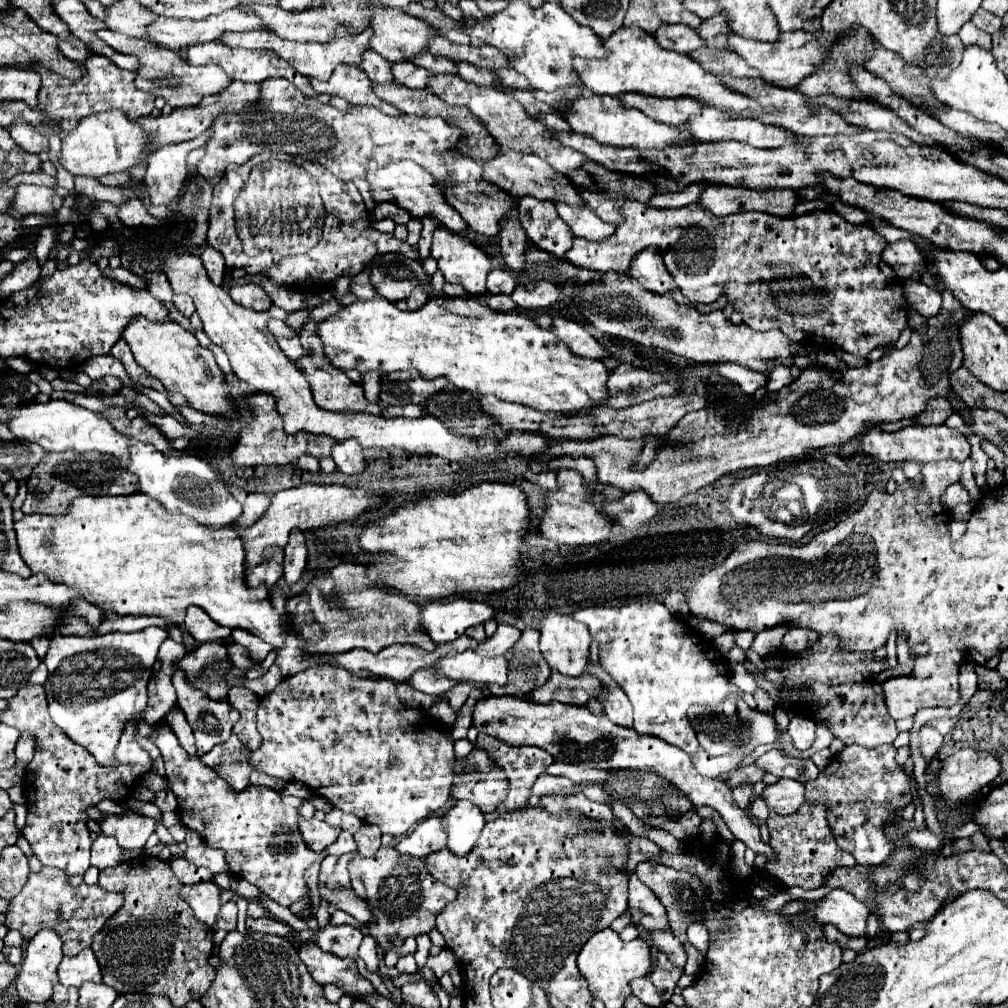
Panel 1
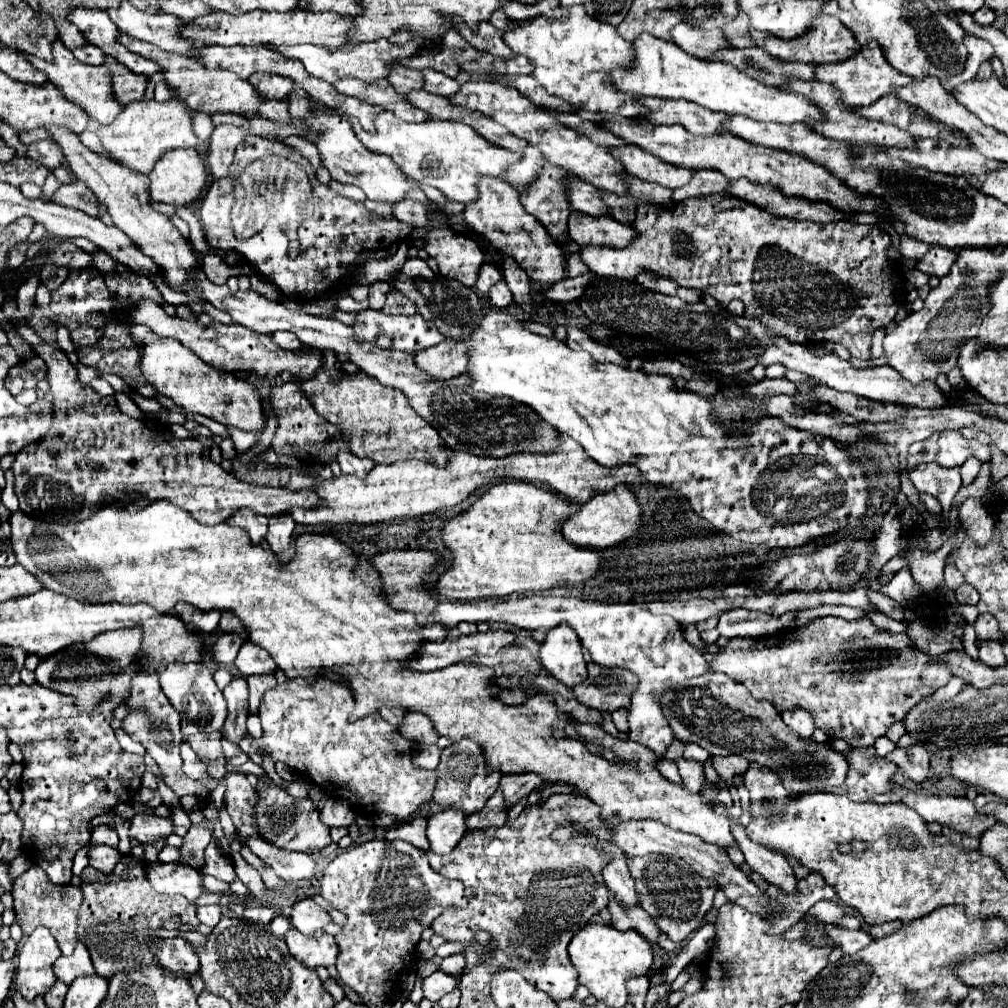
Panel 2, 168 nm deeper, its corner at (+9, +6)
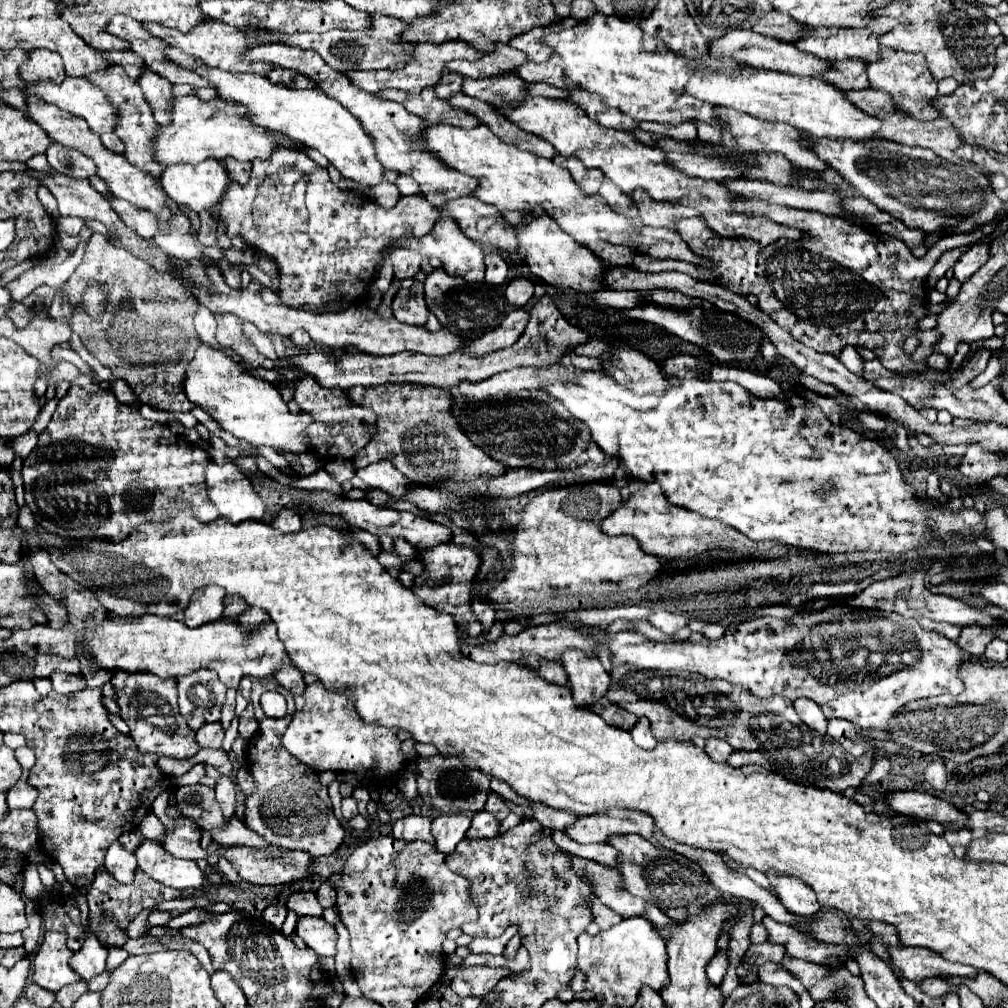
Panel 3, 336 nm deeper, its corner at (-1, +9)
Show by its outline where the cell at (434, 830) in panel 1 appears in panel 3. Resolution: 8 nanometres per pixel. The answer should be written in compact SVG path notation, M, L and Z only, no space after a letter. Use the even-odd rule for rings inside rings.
M405 816L393 824L393 836L397 840L423 840L435 844L431 834L431 818L425 816Z

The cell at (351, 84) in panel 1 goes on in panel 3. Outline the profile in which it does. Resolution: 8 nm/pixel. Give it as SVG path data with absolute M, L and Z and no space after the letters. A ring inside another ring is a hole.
M427 88L425 92L421 94L413 94L409 96L403 106L417 114L419 118L427 120L429 124L439 124L439 122L447 122L447 124L455 124L455 126L477 126L479 120L463 110L457 110L457 108L451 108L445 100L437 98L435 92L431 88Z

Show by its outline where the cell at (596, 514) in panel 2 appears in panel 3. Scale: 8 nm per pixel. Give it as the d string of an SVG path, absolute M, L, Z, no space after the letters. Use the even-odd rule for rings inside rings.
M645 484L639 488L635 494L631 494L621 508L611 512L607 518L599 522L601 530L609 536L633 536L641 550L659 558L691 558L697 552L705 552L709 548L721 546L721 548L733 548L737 554L745 556L787 556L787 554L797 554L803 550L797 548L787 548L783 544L757 544L753 540L745 540L739 532L733 532L729 526L721 524L719 520L709 520L703 518L695 512L689 512L681 506L671 504L665 494L661 492L659 484Z

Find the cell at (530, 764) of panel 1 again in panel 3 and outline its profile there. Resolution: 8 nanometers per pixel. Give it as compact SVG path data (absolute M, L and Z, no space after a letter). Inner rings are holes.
M477 812L473 816L473 828L469 828L469 838L481 836L497 836L501 830L501 822L489 812Z

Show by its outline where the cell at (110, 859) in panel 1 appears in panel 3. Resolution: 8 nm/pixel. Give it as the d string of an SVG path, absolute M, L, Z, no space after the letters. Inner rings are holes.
M113 842L105 856L105 868L119 880L121 884L133 882L133 872L137 868L137 858L133 852L127 852L119 842Z

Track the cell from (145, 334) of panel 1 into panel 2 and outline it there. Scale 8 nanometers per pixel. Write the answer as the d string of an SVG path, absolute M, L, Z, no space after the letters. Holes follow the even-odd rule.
M135 325L131 333L141 349L143 375L147 383L151 383L161 395L173 399L189 413L199 413L203 417L237 427L241 431L257 433L265 427L261 397L247 379L209 367L193 351L187 351L187 347L183 347L179 341L157 337L155 333L151 333L149 327Z

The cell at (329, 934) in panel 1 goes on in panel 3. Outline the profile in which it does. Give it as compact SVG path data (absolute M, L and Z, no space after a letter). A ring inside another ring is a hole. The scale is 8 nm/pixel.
M293 892L287 898L287 908L297 916L323 916L323 906L317 902L315 892Z

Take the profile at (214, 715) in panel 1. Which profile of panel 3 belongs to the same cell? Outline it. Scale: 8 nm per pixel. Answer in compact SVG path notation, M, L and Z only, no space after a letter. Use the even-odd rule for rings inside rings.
M201 670L177 678L179 712L185 716L191 730L203 724L219 722L227 686L217 678L217 672Z

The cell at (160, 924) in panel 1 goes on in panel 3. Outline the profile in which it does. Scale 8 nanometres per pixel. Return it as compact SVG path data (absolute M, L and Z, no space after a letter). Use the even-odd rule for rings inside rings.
M97 870L95 880L93 880L93 884L89 886L89 892L87 892L89 928L103 946L123 948L125 942L129 940L125 930L127 930L129 922L135 920L137 914L141 914L143 910L155 910L157 904L161 904L165 900L175 900L175 898L183 898L183 894L173 890L173 888L165 888L163 884L157 884L153 878L145 876L143 870L135 872L134 883L132 884L119 884L111 878L111 882L103 884L103 888L101 888L101 872Z

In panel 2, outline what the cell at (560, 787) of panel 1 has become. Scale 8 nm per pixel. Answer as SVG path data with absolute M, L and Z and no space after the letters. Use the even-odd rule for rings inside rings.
M505 775L499 781L499 791L505 797L505 807L511 809L515 803L525 799L533 789L543 787L543 779L539 775Z

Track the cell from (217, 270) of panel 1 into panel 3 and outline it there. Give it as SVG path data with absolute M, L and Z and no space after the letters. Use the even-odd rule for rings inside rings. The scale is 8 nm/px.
M225 264L225 266L221 268L221 274L223 274L225 282L227 282L231 288L241 288L241 278L239 278L241 266L239 266L239 264Z

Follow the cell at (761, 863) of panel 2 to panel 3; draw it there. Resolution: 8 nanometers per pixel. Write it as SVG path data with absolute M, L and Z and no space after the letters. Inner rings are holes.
M769 870L767 878L777 898L785 908L789 908L789 912L797 912L799 916L813 916L815 912L821 910L821 904L813 888L809 888L797 876L783 876L783 874L777 874L775 870Z

